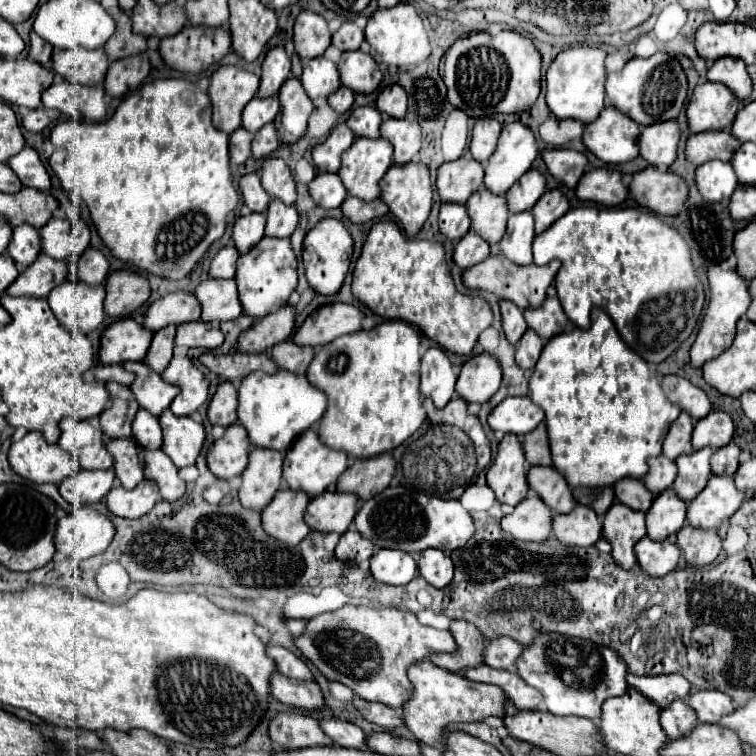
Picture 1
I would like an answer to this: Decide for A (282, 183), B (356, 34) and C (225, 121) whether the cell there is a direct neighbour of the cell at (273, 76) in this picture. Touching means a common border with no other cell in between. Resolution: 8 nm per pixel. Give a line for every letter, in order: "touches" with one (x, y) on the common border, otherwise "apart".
A: apart
B: apart
C: touches (259, 85)

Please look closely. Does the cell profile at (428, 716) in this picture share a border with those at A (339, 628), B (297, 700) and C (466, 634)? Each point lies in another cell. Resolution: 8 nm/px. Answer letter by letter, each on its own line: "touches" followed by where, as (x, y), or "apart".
A: touches (410, 680)
B: apart
C: touches (445, 668)

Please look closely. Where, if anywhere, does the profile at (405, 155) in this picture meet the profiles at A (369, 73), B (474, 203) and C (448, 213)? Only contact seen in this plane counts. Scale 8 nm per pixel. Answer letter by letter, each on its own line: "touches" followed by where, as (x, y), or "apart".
A: apart
B: apart
C: apart

